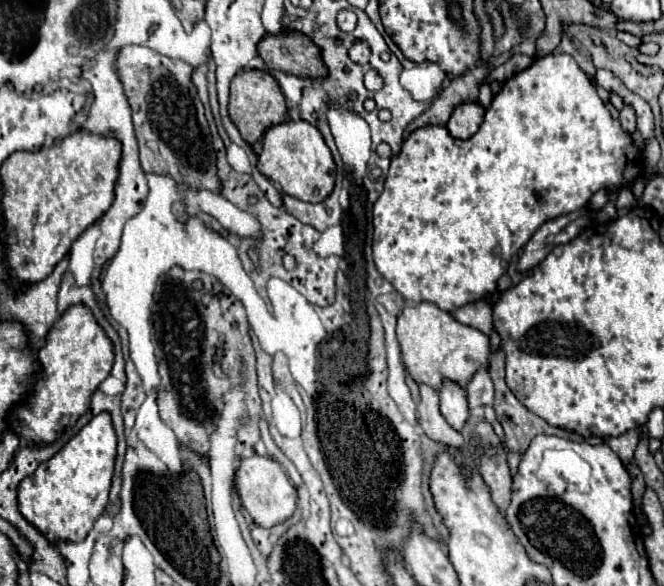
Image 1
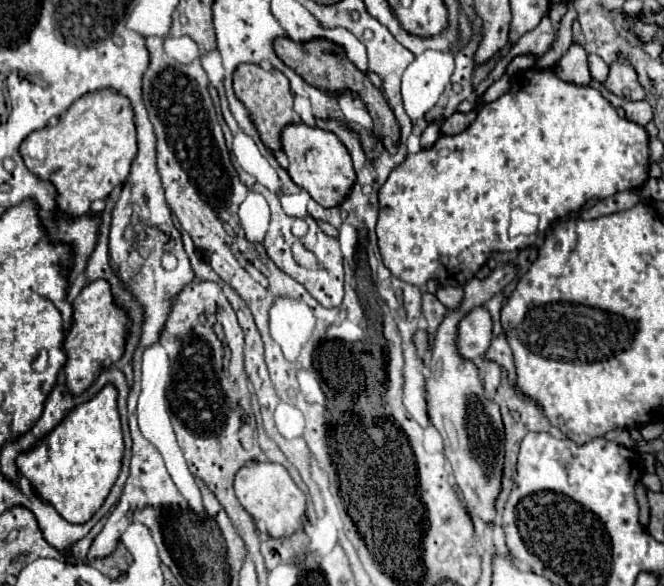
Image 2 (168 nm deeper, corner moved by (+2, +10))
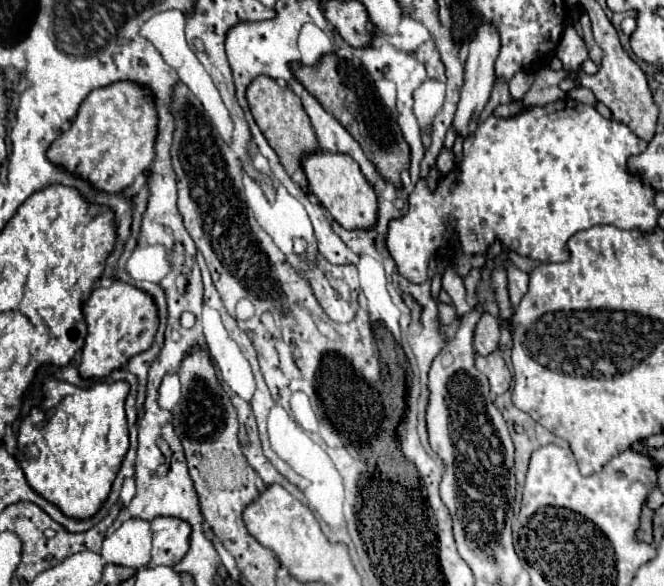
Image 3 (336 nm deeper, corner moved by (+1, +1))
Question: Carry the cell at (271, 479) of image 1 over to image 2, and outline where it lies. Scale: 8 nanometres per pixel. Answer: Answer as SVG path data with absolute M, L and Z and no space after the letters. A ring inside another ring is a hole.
M256 460L246 462L236 472L234 490L236 490L236 496L238 496L240 504L244 506L244 510L254 520L264 522L266 532L270 536L282 538L282 536L290 536L302 528L300 522L302 522L302 516L306 514L306 498L304 498L304 492L294 484L294 480L290 478L288 470L282 464L256 462Z

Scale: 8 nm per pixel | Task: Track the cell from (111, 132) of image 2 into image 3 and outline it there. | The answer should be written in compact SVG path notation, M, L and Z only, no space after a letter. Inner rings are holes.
M117 81L87 95L71 129L57 137L47 157L65 171L89 179L97 189L119 193L133 185L153 163L157 123L157 105L151 89L133 81Z

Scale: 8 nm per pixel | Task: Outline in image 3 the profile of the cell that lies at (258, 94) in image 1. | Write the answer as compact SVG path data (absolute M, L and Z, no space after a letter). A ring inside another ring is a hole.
M259 75L247 89L247 101L249 101L251 113L253 113L259 129L263 131L265 139L279 155L279 159L281 159L285 171L289 173L289 177L293 179L293 183L307 187L307 177L305 177L301 163L307 155L317 153L321 147L319 147L319 141L311 127L309 115L305 113L305 109L301 105L301 99L289 87L281 87L275 79L271 79L267 75Z

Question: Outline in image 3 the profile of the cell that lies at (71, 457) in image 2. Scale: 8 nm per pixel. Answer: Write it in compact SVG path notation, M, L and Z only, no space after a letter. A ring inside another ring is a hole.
M45 377L41 393L41 405L33 407L19 427L19 465L27 483L47 501L57 505L67 517L89 519L107 499L111 483L129 449L129 429L125 419L129 383L97 381L83 389L55 377ZM31 445L41 449L41 455L35 461L25 457Z

